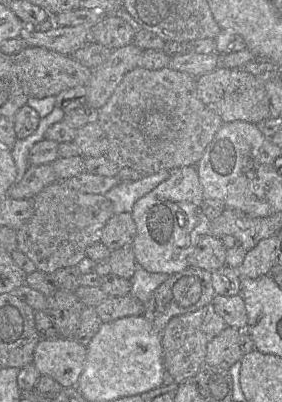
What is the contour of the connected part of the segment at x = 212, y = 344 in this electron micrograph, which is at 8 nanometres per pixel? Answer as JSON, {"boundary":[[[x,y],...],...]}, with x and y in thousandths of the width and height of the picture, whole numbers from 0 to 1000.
{"boundary":[[[809,811],[777,833],[759,838],[734,858],[727,903],[748,910],[812,918],[840,898],[855,898],[855,891],[865,883],[848,858],[848,843],[858,823],[869,821],[848,821]]]}

